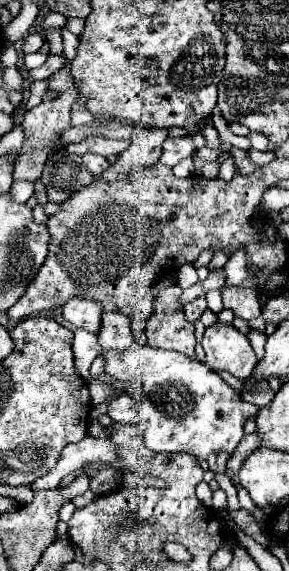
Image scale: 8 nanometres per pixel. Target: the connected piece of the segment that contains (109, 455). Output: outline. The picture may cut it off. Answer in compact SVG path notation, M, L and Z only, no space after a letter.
M107 432L105 436L87 434L81 442L65 446L55 468L49 470L49 474L45 474L43 478L37 478L31 484L31 488L33 490L53 490L59 486L63 476L73 474L75 470L79 470L91 462L103 462L113 470L127 472L125 464L121 462L121 458L117 454L117 446L111 440L111 432Z

